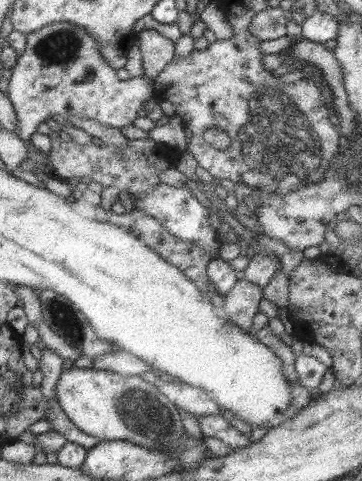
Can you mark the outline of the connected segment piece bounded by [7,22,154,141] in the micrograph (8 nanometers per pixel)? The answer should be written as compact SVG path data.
M69 22L45 24L26 35L25 50L11 69L7 86L17 116L16 135L22 141L29 141L37 125L54 114L91 119L120 130L137 118L139 106L154 96L153 83L147 77L127 82L117 79L98 49L95 38Z

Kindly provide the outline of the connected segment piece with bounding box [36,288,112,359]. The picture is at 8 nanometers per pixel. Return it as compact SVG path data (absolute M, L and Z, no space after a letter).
M47 288L36 291L43 321L73 348L81 349L87 358L110 354L111 343L101 340L90 322L65 296Z

